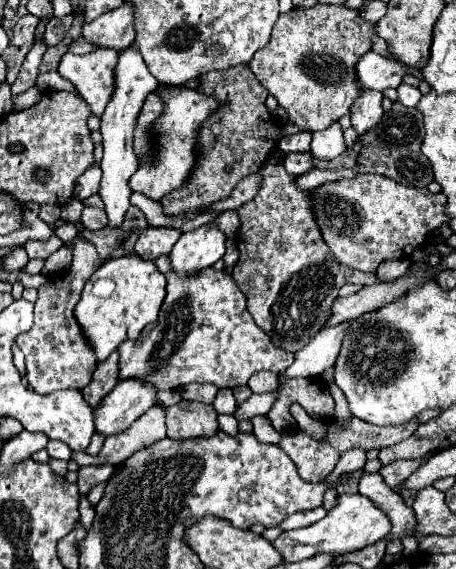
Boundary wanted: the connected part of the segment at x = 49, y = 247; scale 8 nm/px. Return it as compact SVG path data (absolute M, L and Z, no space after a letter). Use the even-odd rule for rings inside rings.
M51 235L49 241L27 241L23 247L25 247L29 259L47 259L61 245L63 245L63 241L57 239L55 235Z

